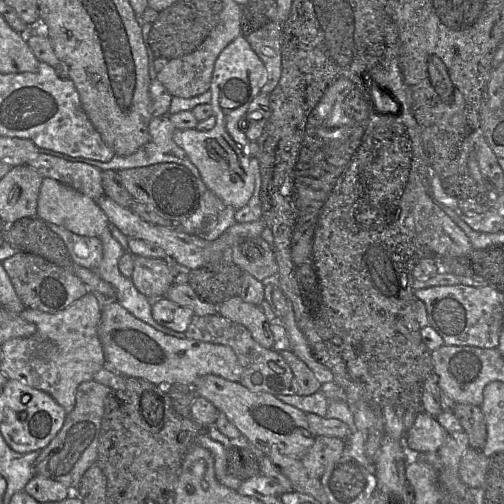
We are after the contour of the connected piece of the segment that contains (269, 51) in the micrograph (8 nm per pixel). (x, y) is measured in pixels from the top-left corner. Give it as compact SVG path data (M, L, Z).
M270 21L246 35L249 45L266 69L266 81L261 88L265 94L270 94L275 89L281 77L282 27L283 23Z

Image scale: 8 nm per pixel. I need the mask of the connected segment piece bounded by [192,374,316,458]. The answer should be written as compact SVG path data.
M213 374L200 376L192 387L197 396L207 399L219 413L225 414L255 450L266 455L278 451L286 456L302 458L316 439L309 427L306 413L270 393L252 391L239 382Z

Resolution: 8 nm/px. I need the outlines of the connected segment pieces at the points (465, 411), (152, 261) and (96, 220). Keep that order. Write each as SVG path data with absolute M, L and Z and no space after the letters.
M456 403L453 414L467 434L469 446L481 451L487 438L486 423L481 408L471 404Z
M134 256L131 281L140 293L155 300L165 297L174 284L171 275L171 262L165 258Z
M46 177L41 183L36 215L46 222L86 237L100 237L110 224L108 217L95 200L55 179Z

